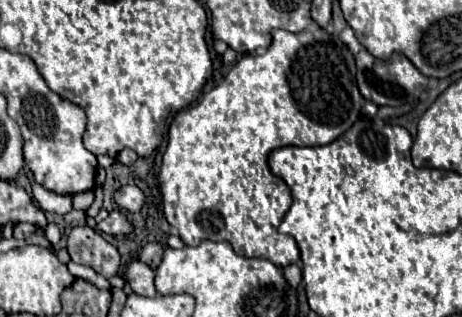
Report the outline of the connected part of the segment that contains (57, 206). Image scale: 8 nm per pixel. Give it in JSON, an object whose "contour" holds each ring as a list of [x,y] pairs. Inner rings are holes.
{"contour":[[[32,181],[33,197],[40,205],[42,211],[48,211],[48,213],[58,213],[58,215],[64,215],[72,209],[72,197],[70,195],[56,195],[42,189],[40,185]]]}

